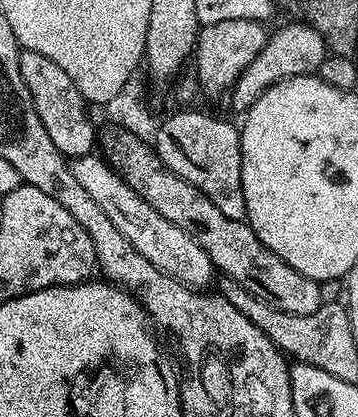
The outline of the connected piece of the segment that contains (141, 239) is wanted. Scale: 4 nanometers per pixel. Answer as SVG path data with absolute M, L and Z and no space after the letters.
M92 153L70 160L71 172L77 180L77 185L85 188L85 193L89 193L89 197L93 197L97 205L101 205L105 217L109 217L109 221L113 221L113 225L117 225L117 229L125 233L125 237L129 237L133 249L137 249L137 253L141 253L145 261L157 265L161 273L169 273L169 277L181 281L186 287L207 289L211 278L213 278L212 283L216 278L217 272L205 249L201 249L201 245L197 245L197 241L193 241L193 237L185 233L185 229L177 229L173 221L165 221L165 217L161 217L161 213L153 209L153 205L145 202L115 172L106 158L99 156L98 159L97 156L98 154Z

